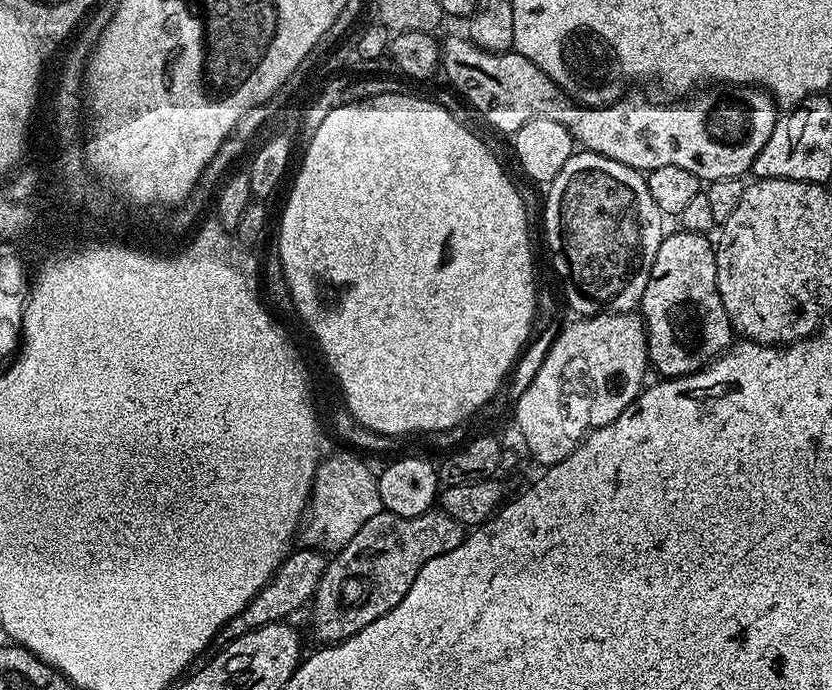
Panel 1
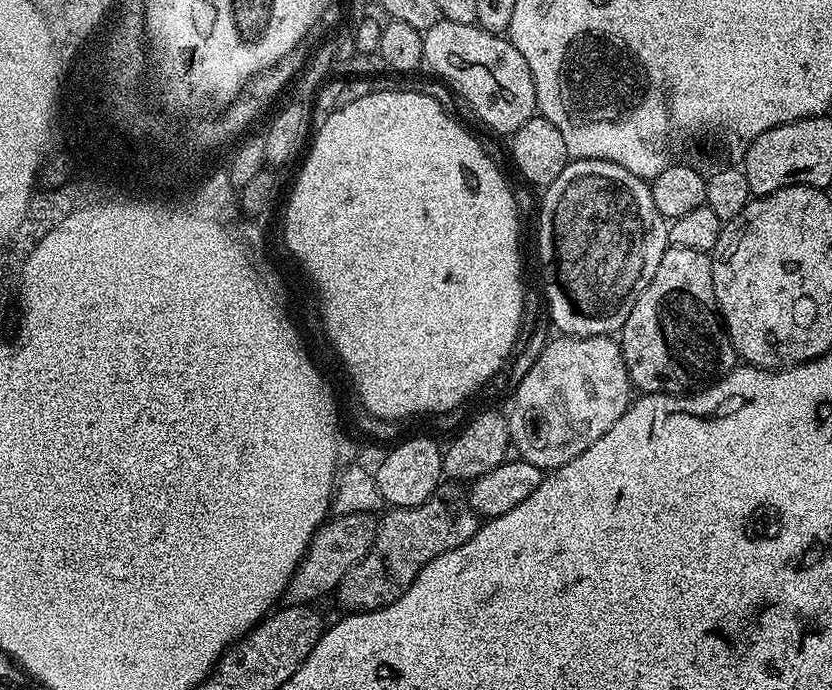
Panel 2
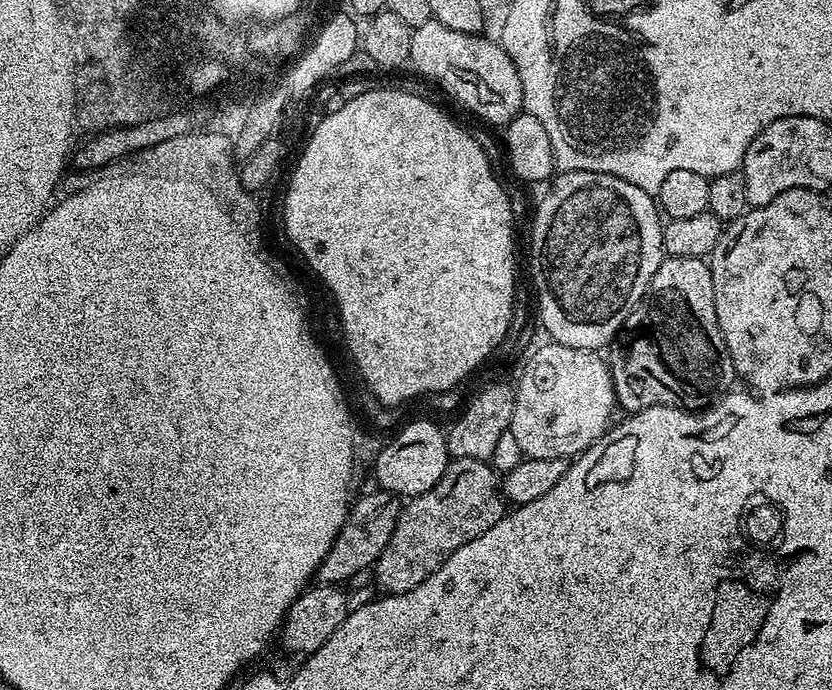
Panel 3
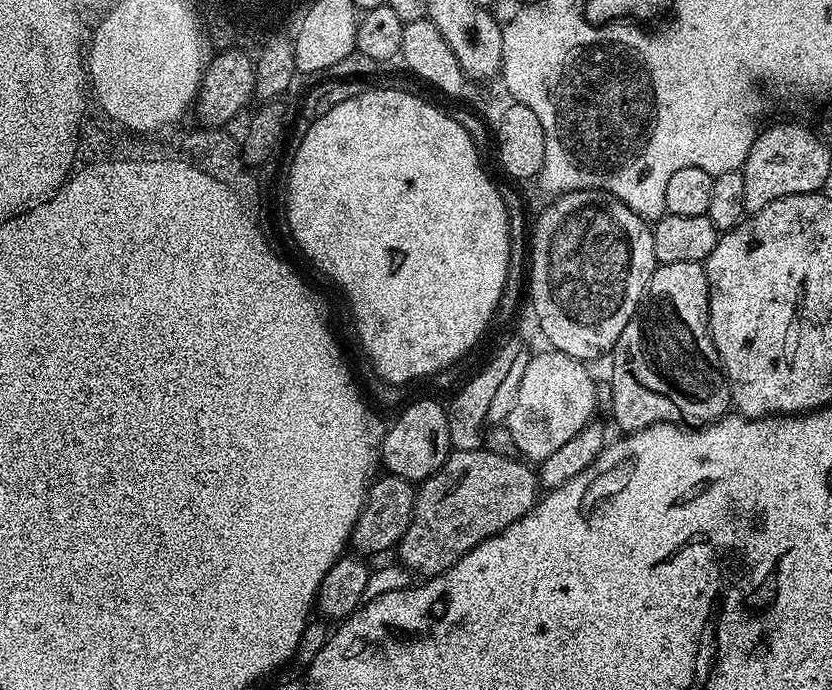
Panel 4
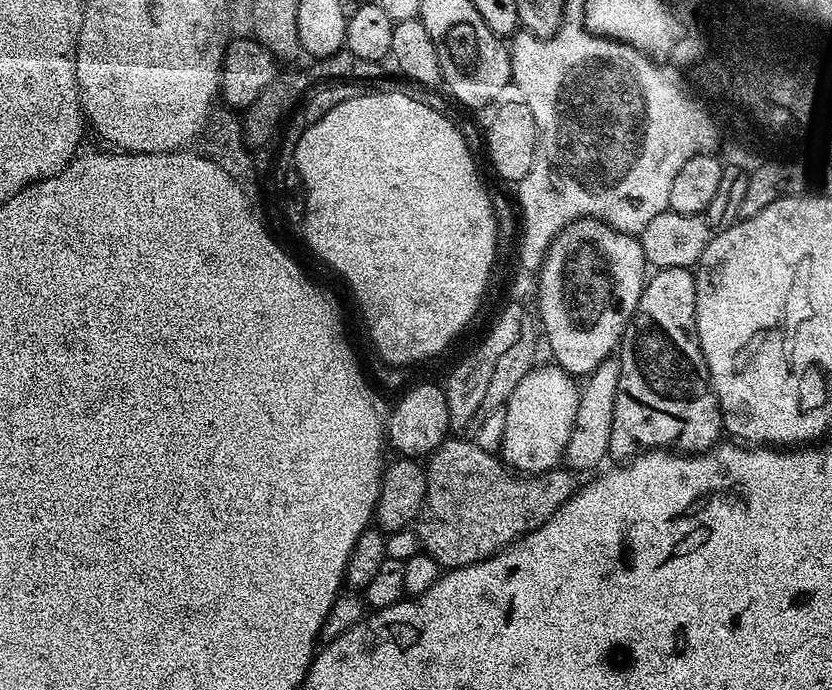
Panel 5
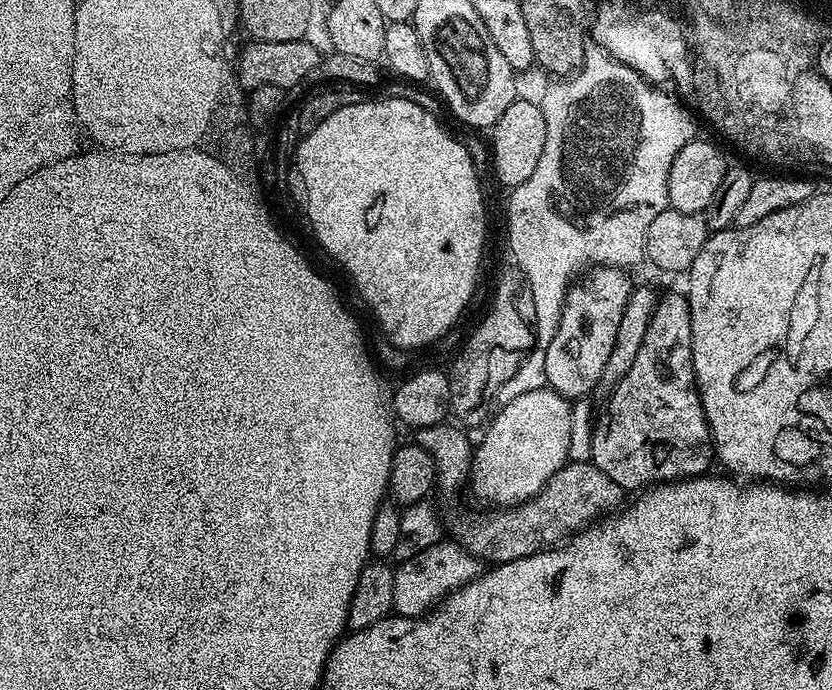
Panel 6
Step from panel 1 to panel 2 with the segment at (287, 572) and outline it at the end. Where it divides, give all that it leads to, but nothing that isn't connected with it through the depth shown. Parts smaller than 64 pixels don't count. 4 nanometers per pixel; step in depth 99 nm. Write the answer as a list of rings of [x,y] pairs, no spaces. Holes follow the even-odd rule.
[[[370,512],[350,513],[329,519],[320,525],[304,558],[284,589],[283,599],[288,604],[315,605],[315,600],[328,596],[339,589],[344,575],[372,549],[376,537],[377,517]]]

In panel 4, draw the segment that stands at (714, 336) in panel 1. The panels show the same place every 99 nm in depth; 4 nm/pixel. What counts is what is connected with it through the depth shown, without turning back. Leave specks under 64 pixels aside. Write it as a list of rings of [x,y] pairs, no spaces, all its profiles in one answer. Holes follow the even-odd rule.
[[[670,262],[660,264],[654,269],[648,289],[644,291],[644,298],[640,301],[636,313],[630,318],[630,322],[626,322],[626,330],[622,330],[618,342],[612,347],[610,359],[612,359],[612,416],[616,419],[617,426],[621,428],[619,430],[621,433],[637,432],[640,428],[648,428],[652,424],[679,424],[686,428],[698,429],[729,415],[732,389],[728,387],[728,378],[720,366],[720,355],[708,329],[708,279],[704,273],[703,263]]]

